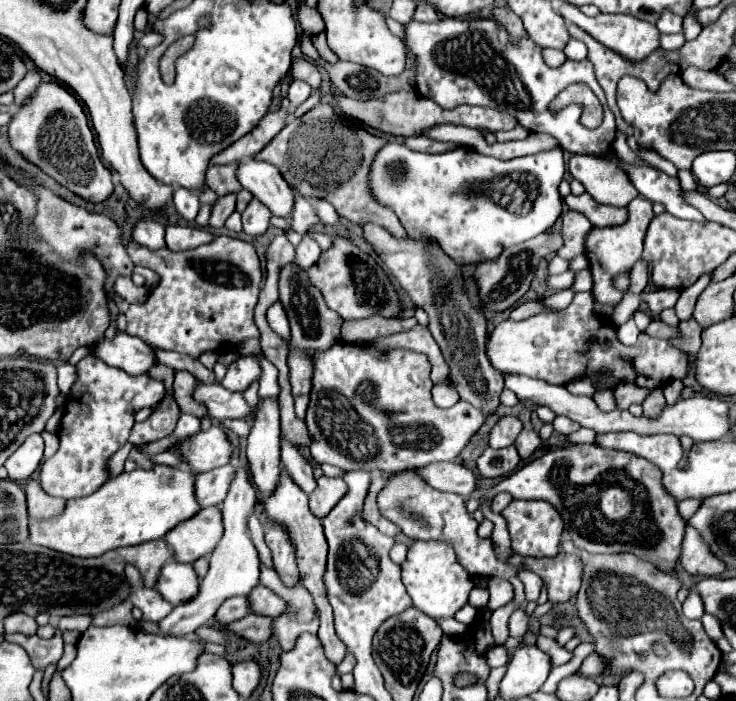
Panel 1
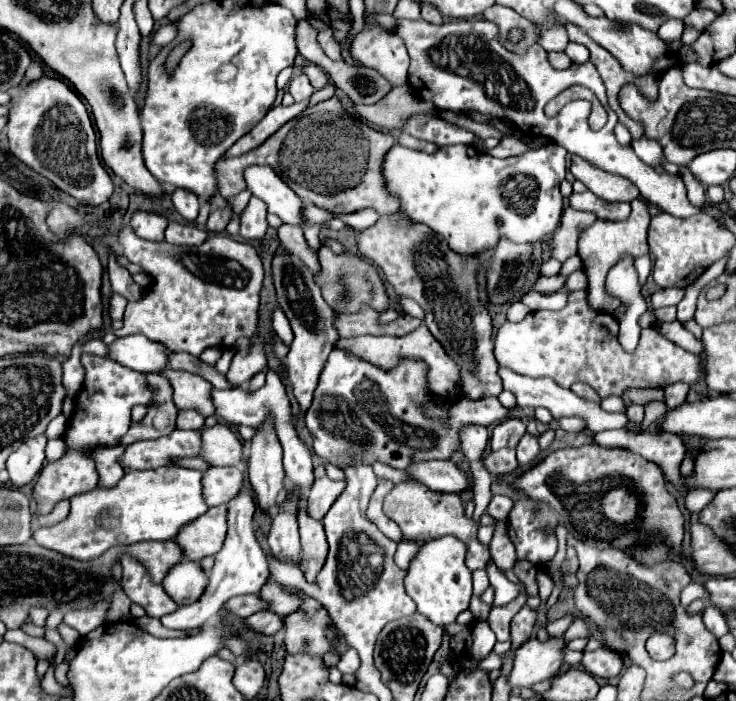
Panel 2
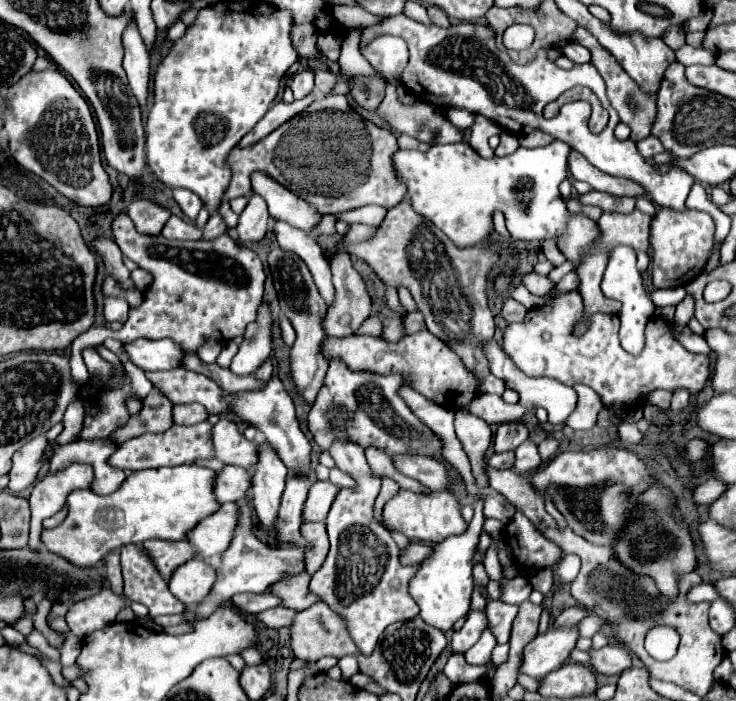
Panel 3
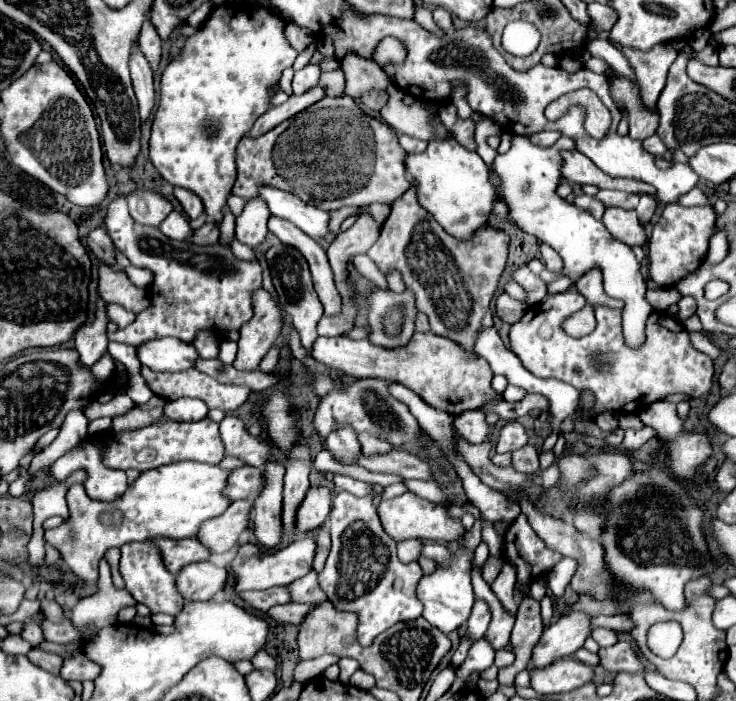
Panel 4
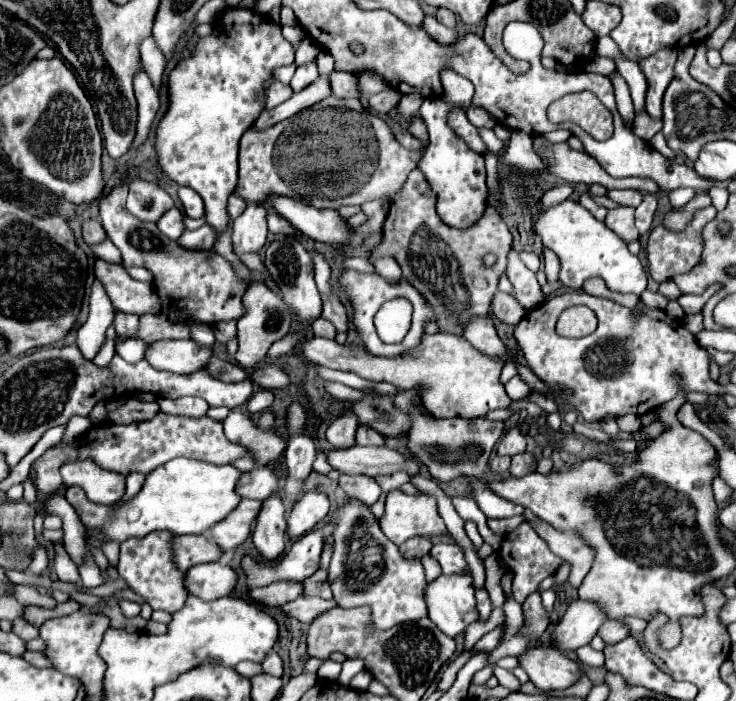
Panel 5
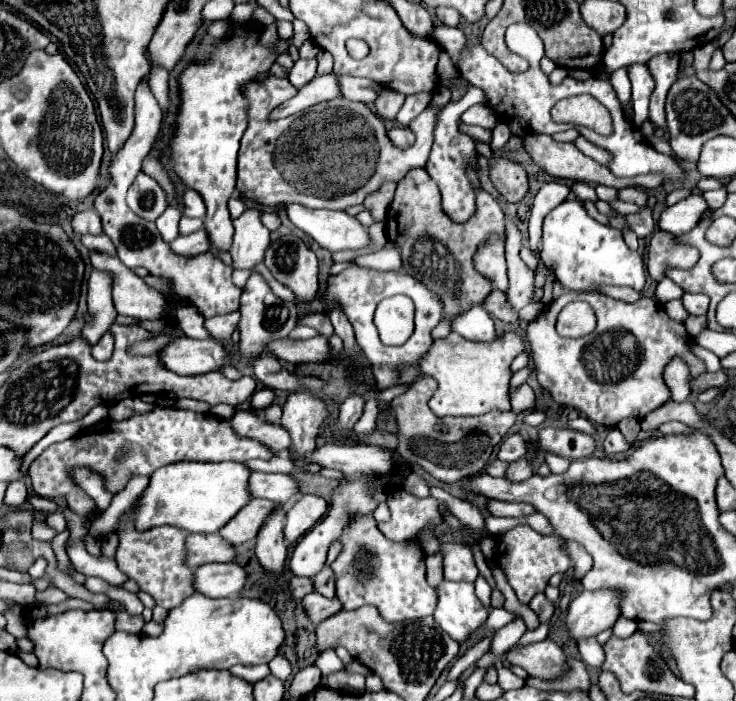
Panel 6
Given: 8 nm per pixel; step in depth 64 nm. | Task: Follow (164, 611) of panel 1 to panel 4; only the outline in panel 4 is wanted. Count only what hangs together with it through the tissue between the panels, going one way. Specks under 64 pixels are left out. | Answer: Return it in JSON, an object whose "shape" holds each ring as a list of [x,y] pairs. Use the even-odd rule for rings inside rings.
{"shape":[[[146,540],[146,542],[130,542],[122,546],[122,558],[120,558],[120,574],[126,582],[128,592],[142,604],[146,604],[152,614],[164,612],[164,614],[172,614],[176,616],[182,606],[184,606],[184,598],[182,594],[176,590],[176,576],[170,574],[162,562],[162,554],[160,548],[154,544],[154,540]]]}

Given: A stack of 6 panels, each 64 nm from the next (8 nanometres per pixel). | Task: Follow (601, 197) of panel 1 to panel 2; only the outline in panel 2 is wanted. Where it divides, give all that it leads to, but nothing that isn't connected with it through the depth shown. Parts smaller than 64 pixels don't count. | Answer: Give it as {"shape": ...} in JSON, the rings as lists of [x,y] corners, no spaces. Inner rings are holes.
{"shape":[[[572,156],[570,172],[574,174],[576,180],[584,182],[588,190],[592,190],[596,196],[608,200],[608,202],[632,202],[640,196],[638,188],[630,182],[624,180],[622,176],[604,172],[600,168],[594,168],[580,156]]]}

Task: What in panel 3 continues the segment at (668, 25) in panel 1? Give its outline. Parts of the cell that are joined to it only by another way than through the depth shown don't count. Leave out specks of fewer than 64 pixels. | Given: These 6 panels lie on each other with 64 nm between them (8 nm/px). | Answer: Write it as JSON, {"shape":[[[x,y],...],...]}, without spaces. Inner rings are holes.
{"shape":[[[680,26],[668,28],[666,34],[662,36],[662,40],[664,40],[672,50],[678,50],[678,48],[682,48],[682,46],[686,44],[686,40],[684,40],[684,30],[682,30]]]}

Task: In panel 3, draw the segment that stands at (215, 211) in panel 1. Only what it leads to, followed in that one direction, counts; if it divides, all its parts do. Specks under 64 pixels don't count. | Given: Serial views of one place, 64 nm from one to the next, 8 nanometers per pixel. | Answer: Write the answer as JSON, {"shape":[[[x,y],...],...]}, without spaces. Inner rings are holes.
{"shape":[[[216,212],[216,214],[212,214],[210,220],[206,222],[206,226],[204,226],[204,230],[202,230],[202,238],[204,238],[204,240],[214,240],[214,238],[218,238],[218,236],[222,236],[222,234],[226,234],[226,224],[224,224],[222,216]]]}

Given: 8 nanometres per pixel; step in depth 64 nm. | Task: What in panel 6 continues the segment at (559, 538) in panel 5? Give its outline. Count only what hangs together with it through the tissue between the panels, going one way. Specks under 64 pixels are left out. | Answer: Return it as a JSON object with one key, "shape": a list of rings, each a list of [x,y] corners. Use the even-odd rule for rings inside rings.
{"shape":[[[566,540],[564,548],[566,548],[566,552],[570,554],[570,558],[572,558],[572,562],[574,562],[574,576],[576,576],[576,578],[582,578],[584,572],[588,572],[590,564],[592,564],[592,558],[588,556],[588,552],[584,552],[584,548],[580,548],[578,542]]]}

